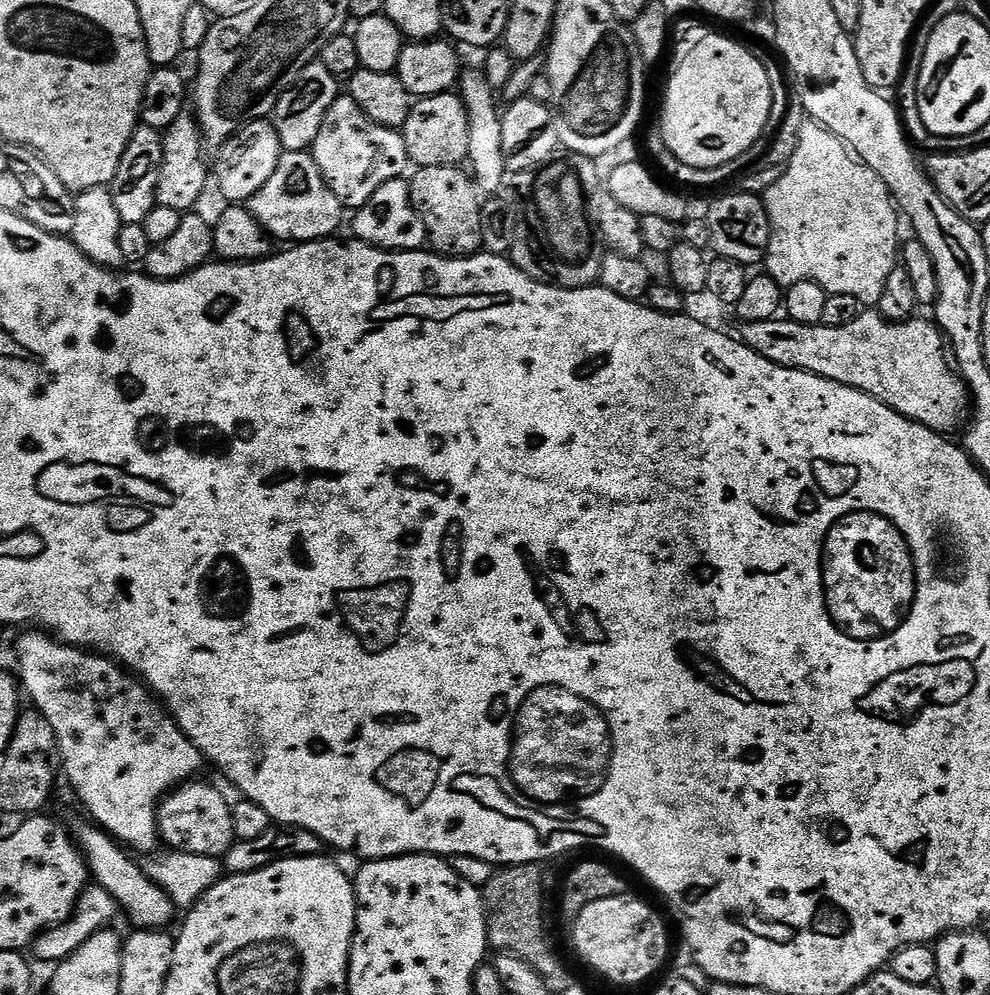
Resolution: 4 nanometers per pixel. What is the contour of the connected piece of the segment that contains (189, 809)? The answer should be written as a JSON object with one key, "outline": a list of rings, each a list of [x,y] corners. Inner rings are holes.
{"outline":[[[185,782],[161,800],[158,813],[161,841],[178,852],[222,858],[236,840],[232,804],[214,785],[196,783]]]}

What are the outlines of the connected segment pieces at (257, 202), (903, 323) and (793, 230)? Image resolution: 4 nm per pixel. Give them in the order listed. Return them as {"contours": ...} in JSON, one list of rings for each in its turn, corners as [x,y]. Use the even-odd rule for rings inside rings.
{"contours":[[[[281,151],[278,166],[274,174],[270,174],[270,182],[252,196],[250,210],[268,235],[277,241],[307,242],[332,238],[339,233],[336,231],[340,228],[342,205],[325,182],[311,151]]],[[[864,310],[854,322],[846,326],[826,326],[825,324],[799,324],[787,318],[777,318],[766,322],[747,322],[738,332],[744,345],[762,358],[770,358],[783,368],[797,368],[851,388],[865,392],[878,402],[890,406],[898,414],[926,426],[941,434],[963,429],[970,416],[970,393],[968,385],[960,373],[950,363],[946,351],[944,333],[931,319],[887,320],[876,310]]],[[[815,122],[801,123],[792,161],[777,176],[780,177],[762,196],[772,231],[762,261],[763,267],[768,267],[765,268],[767,275],[772,276],[784,290],[794,286],[794,282],[809,280],[818,282],[818,286],[825,288],[829,294],[850,294],[858,298],[861,305],[876,306],[885,289],[886,278],[898,267],[898,249],[902,244],[902,220],[896,201],[882,178],[860,163],[848,145],[842,143],[833,132]]]]}

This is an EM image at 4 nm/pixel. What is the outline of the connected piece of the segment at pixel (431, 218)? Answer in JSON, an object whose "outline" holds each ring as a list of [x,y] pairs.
{"outline":[[[426,166],[416,168],[411,173],[408,189],[412,195],[412,205],[426,226],[427,243],[439,255],[459,258],[475,256],[481,251],[482,214],[480,205],[482,196],[473,177],[463,167]]]}

